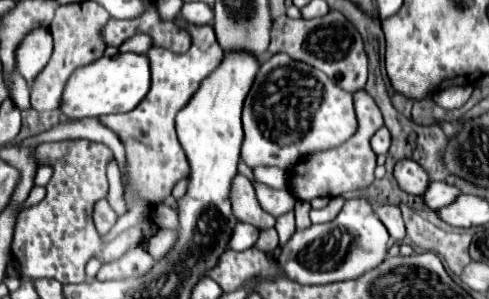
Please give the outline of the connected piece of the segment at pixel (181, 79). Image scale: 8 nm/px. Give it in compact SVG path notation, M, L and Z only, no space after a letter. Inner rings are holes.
M176 19L176 23L192 35L190 51L184 55L176 55L168 49L152 47L146 53L150 59L152 87L144 97L144 103L140 103L136 111L102 117L104 125L108 125L126 147L126 177L122 177L122 185L128 207L134 197L148 201L150 207L158 207L164 201L164 197L172 193L174 185L190 175L188 159L176 137L174 117L190 101L194 91L200 87L202 79L208 77L218 67L224 53L210 25L192 27L186 25L182 19Z

